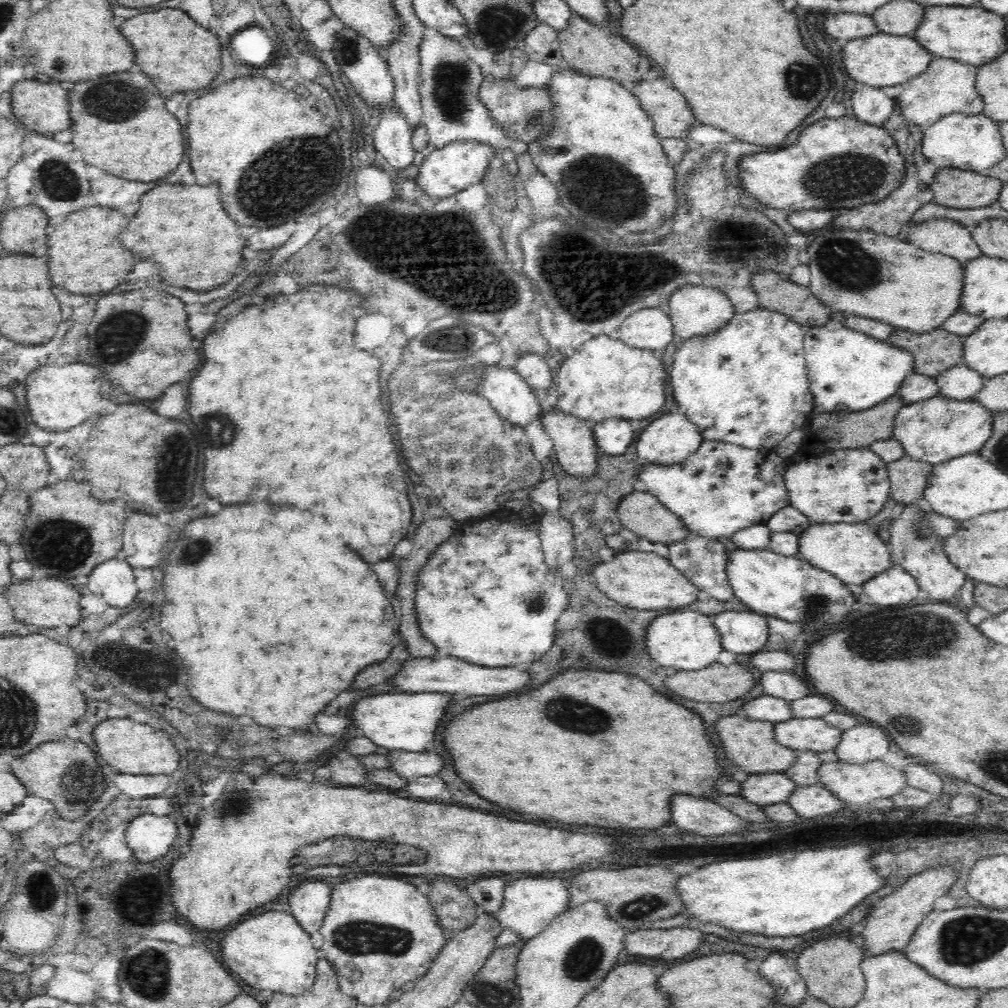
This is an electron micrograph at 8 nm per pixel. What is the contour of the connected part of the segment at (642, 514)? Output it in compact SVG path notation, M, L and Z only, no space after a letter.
M632 491L627 494L620 501L618 516L624 529L650 542L669 545L692 535L686 523L648 491Z

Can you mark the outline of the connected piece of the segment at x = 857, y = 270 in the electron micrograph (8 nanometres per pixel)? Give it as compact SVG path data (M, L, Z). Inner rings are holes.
M868 229L860 230L830 230L830 232L824 232L822 236L818 236L816 240L810 243L808 248L808 254L810 254L810 270L811 283L809 288L812 294L824 303L830 310L836 312L836 314L852 314L856 316L866 316L866 318L874 318L874 320L880 320L884 324L891 324L896 329L906 329L912 332L925 333L936 330L938 327L942 327L944 322L954 315L956 310L960 310L961 298L964 288L964 267L962 262L942 254L940 252L928 252L927 249L920 248L907 240L897 239L884 234L876 234Z

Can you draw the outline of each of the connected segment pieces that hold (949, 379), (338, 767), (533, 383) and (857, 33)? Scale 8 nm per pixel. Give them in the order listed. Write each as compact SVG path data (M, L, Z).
M966 364L956 365L935 376L940 386L940 395L958 401L976 400L984 388L984 375L968 368Z
M347 750L337 752L334 758L328 760L328 766L332 768L332 780L336 782L360 787L368 781L367 772L370 768L366 767L358 756L348 754Z
M526 353L516 361L517 373L530 385L534 392L550 390L552 371L544 358Z
M848 12L835 13L834 16L826 18L824 30L830 34L830 38L852 41L857 38L872 36L879 32L872 15L854 14Z

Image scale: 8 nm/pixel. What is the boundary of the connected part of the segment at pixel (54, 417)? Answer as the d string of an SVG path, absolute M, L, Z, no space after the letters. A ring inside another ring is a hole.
M66 364L66 366L43 366L27 376L26 399L32 421L44 430L70 430L92 416L92 404L100 394L102 374L90 364Z

